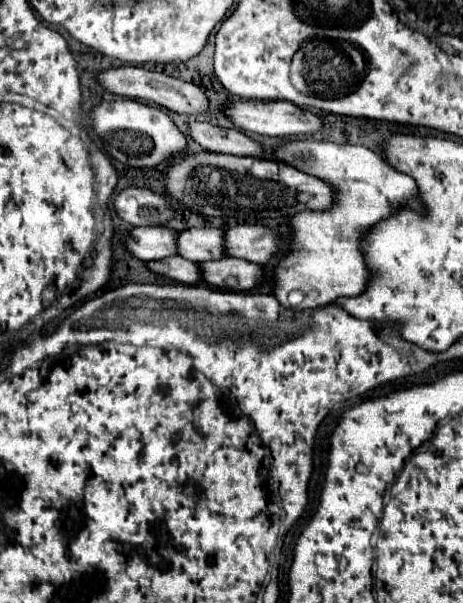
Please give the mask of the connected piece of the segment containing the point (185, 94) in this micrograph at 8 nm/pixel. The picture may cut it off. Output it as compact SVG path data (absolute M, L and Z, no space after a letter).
M117 67L117 69L99 71L97 83L103 87L105 93L127 97L127 99L147 99L147 101L153 101L165 109L171 109L171 111L183 113L183 115L199 115L199 113L205 113L209 107L207 95L197 85L185 83L185 81L169 77L165 73L147 71L141 67Z

